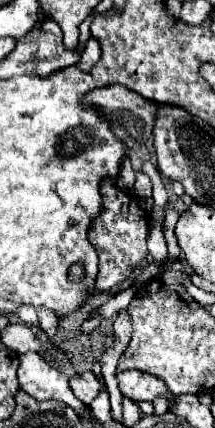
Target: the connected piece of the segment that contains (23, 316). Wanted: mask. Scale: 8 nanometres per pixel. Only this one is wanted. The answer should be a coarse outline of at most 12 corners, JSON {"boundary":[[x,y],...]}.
{"boundary":[[21,306],[17,318],[21,324],[37,326],[37,310],[31,306]]}

